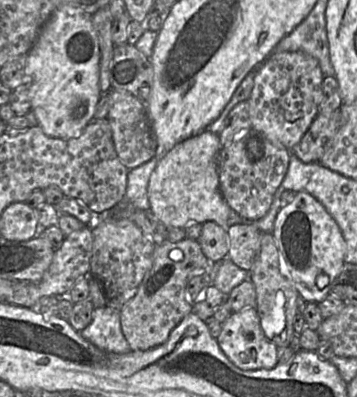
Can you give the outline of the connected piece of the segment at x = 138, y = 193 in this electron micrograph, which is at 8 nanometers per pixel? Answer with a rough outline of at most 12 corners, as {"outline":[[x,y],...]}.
{"outline":[[163,155],[128,170],[124,200],[117,206],[150,210],[147,194]]}

